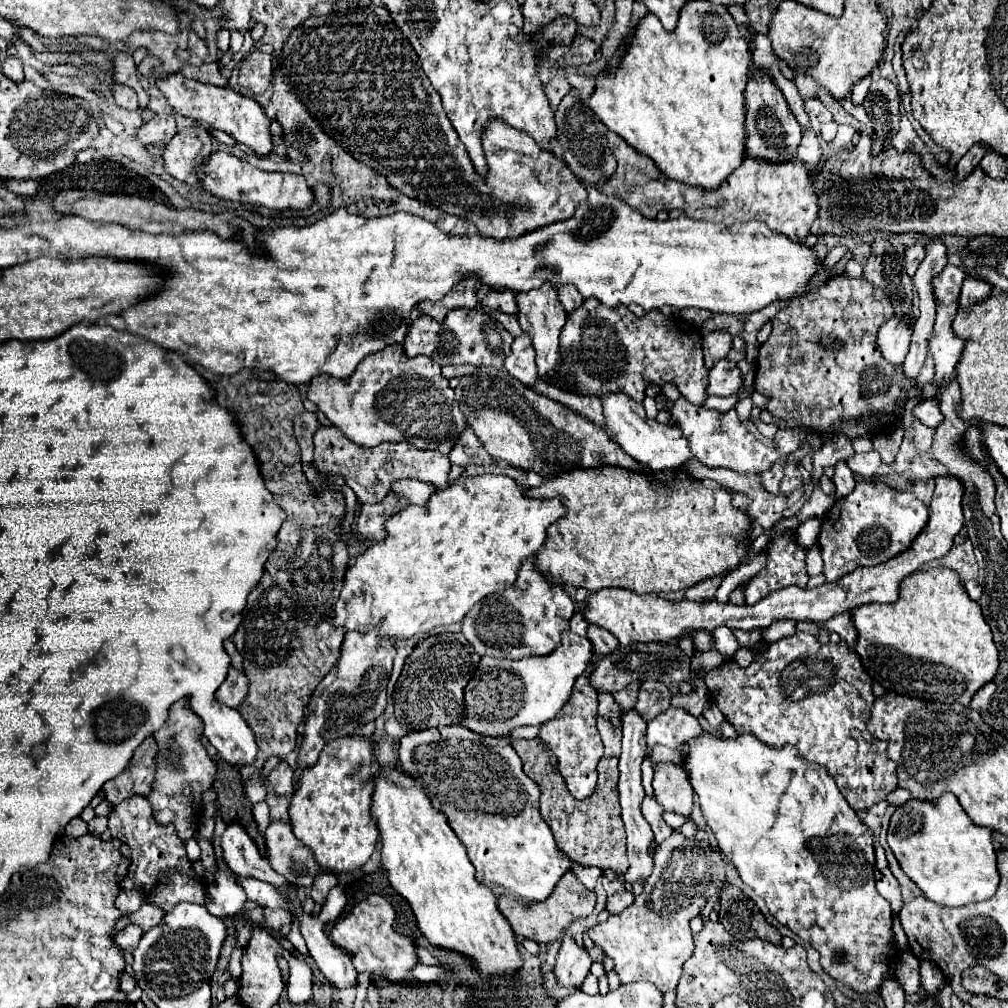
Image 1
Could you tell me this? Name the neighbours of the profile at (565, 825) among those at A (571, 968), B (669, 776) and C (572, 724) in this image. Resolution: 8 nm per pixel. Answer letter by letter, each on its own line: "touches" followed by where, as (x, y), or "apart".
A: apart
B: apart
C: touches (563, 776)

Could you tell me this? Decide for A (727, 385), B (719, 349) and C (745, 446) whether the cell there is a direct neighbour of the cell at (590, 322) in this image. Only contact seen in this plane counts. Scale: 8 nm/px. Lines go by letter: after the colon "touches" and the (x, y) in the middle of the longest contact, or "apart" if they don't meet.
A: touches (708, 383)
B: touches (702, 354)
C: touches (691, 401)

